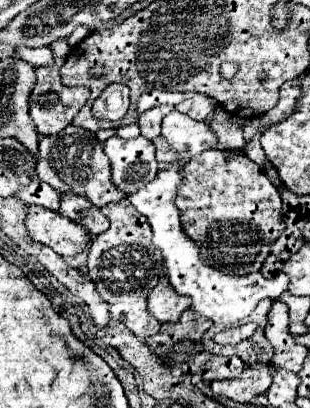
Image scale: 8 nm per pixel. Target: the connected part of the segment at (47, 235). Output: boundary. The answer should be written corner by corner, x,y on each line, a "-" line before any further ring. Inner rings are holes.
37,205
29,207
25,225
35,241
51,247
61,257
79,255
91,243
89,233
83,225

